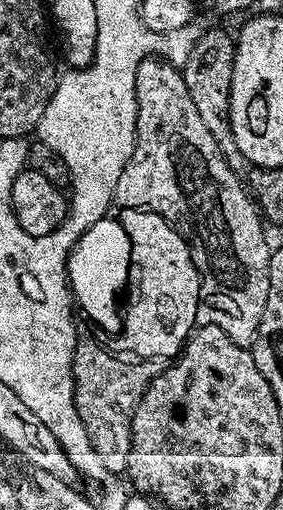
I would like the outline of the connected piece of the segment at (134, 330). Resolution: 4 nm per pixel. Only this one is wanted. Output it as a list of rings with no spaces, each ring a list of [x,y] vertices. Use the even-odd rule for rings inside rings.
[[[137,209],[125,212],[123,216],[119,222],[129,236],[129,243],[137,251],[135,270],[141,281],[135,281],[132,285],[127,332],[120,346],[139,353],[160,353],[164,359],[175,358],[197,328],[200,273],[192,251],[180,230],[157,213]]]

